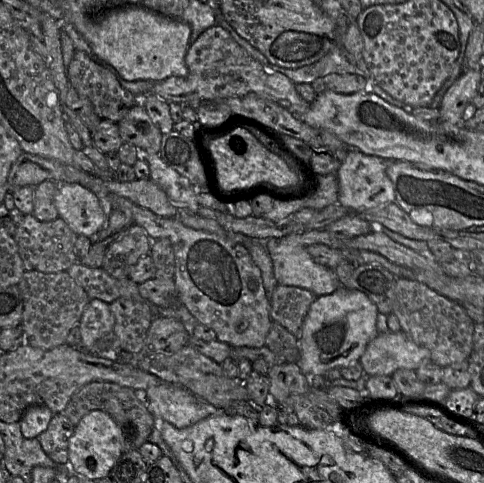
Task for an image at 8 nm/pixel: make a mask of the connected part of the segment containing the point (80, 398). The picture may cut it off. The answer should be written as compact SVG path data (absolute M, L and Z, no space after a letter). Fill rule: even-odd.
M96 381L81 387L70 399L66 408L61 412L75 427L79 421L91 411L100 410L108 413L117 423L122 435L123 452L138 450L154 428L155 418L147 409L141 392L123 387L116 383Z

